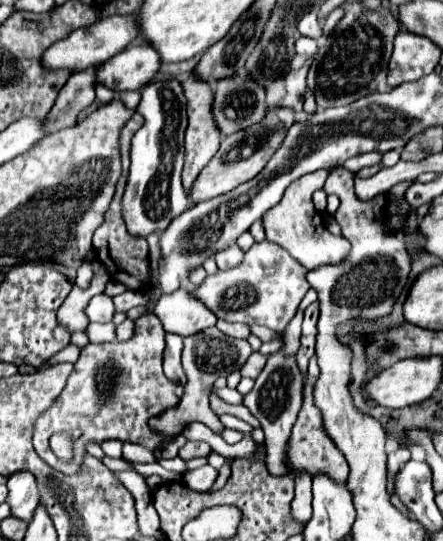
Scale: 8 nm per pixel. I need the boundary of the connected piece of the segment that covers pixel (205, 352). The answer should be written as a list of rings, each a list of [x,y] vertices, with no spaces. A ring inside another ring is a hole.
[[[216,327],[212,329],[204,329],[192,337],[186,337],[184,339],[184,351],[182,351],[182,365],[184,365],[184,371],[186,371],[186,377],[188,377],[188,383],[184,385],[184,395],[182,395],[182,401],[180,401],[180,407],[176,409],[170,409],[168,413],[162,413],[160,417],[154,417],[150,421],[150,425],[154,429],[160,429],[162,433],[166,433],[168,437],[180,433],[190,421],[200,421],[204,425],[208,425],[214,433],[222,433],[224,431],[224,425],[220,423],[218,415],[210,409],[208,405],[208,395],[210,395],[210,389],[214,385],[214,381],[220,377],[220,375],[228,375],[230,369],[236,369],[240,371],[240,367],[246,363],[246,359],[252,355],[252,347],[248,341],[244,339],[234,339],[234,337],[228,337],[224,335],[222,331],[218,331]]]

